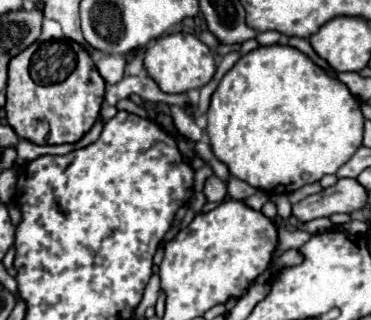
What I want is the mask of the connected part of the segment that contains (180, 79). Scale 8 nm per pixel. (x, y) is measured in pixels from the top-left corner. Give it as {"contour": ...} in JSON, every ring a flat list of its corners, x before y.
{"contour":[[172,33,172,35,158,37,146,49,144,69,158,83,160,91,186,93,190,89,200,89,212,79,216,71,216,59,214,59,214,53,208,49,208,45,204,45,198,37,188,35,188,33]]}

